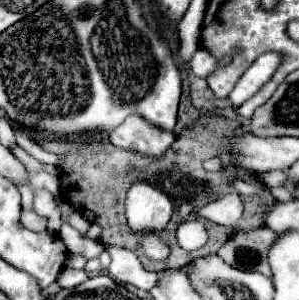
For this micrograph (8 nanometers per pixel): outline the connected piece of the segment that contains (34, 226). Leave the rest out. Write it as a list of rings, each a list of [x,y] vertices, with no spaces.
[[[23,211],[21,223],[31,231],[47,231],[47,219],[37,215],[35,211]]]

